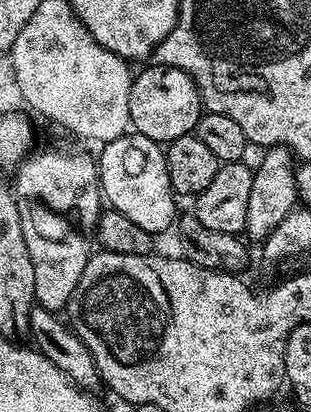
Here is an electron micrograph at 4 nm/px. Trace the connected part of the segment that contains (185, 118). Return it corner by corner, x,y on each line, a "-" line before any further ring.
149,64
145,71
134,77
131,88
131,100
129,101
129,121
132,129
136,133
147,136
151,140
162,144
168,144
171,140
179,140
179,136
191,134
196,131
197,121
201,118
203,107
201,97
197,91
197,86
193,83
193,78
185,70
171,68
170,66
158,66

